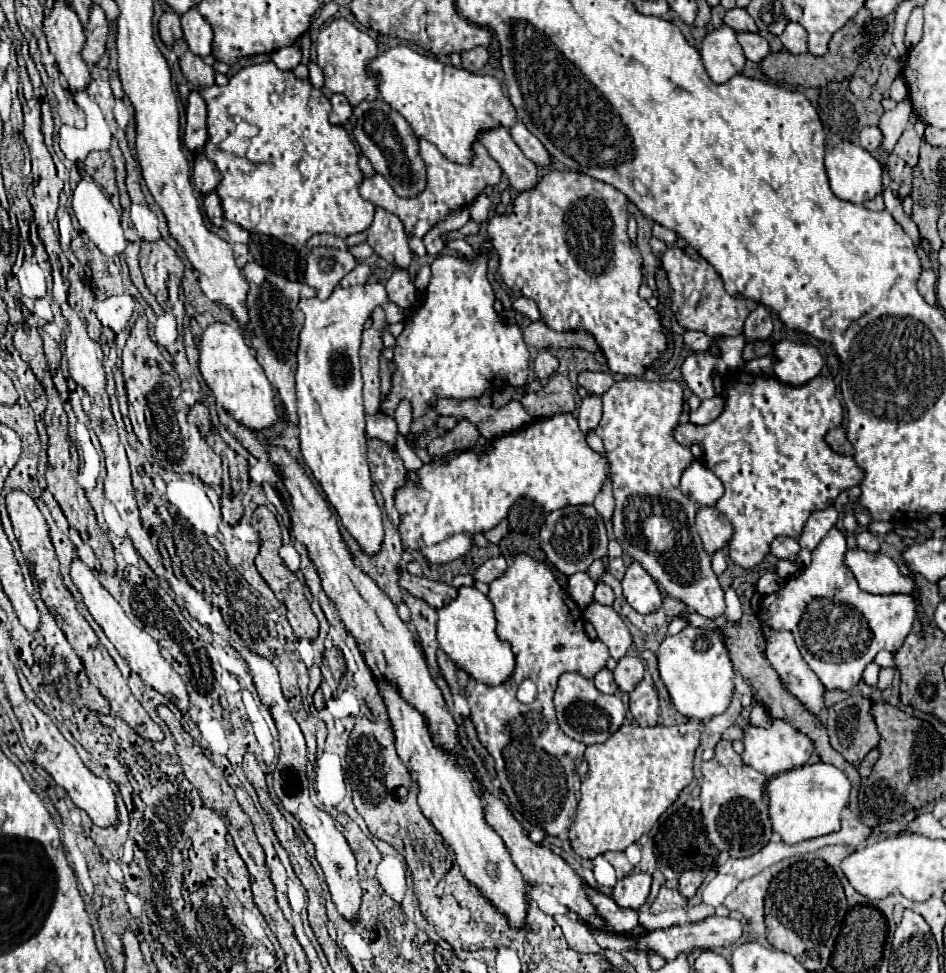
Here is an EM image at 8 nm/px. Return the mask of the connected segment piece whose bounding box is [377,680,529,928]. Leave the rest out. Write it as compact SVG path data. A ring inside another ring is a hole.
M379 680L377 688L391 720L395 752L419 788L421 812L455 852L455 860L461 866L463 876L473 882L481 894L499 908L499 912L507 916L511 928L523 928L529 884L515 868L501 836L487 824L487 820L483 820L483 800L479 800L479 794L471 784L471 776L463 772L463 768L455 768L455 764L451 764L451 760L447 760L447 756L435 748L431 732L427 732L427 724L423 724L423 714L415 712L415 708L411 708L411 704L407 704L407 700L403 700L403 696L399 696L399 692L387 684L387 680Z

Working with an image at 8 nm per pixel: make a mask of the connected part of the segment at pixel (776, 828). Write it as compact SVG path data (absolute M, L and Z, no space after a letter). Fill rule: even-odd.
M805 764L801 768L793 768L789 772L777 774L767 780L767 796L769 796L769 820L773 832L781 836L781 840L789 846L827 836L839 832L841 810L847 806L851 784L847 776L831 764Z

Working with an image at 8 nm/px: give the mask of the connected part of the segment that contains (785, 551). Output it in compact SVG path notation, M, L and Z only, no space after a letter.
M779 536L771 542L771 554L777 558L785 558L785 560L795 560L797 552L801 550L799 542L795 538L787 538L787 536Z

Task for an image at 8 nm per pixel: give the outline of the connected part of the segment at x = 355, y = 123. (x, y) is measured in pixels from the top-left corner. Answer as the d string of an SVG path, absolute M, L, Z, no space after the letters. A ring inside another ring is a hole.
M377 98L373 102L361 102L359 106L355 106L349 122L353 126L353 136L359 142L361 152L371 160L375 172L385 176L385 180L399 196L411 198L425 188L425 164L419 158L417 140L411 126L403 120L403 116L399 116L399 112L395 112L389 104ZM403 166L407 166L409 170L409 180L403 180L401 176Z

